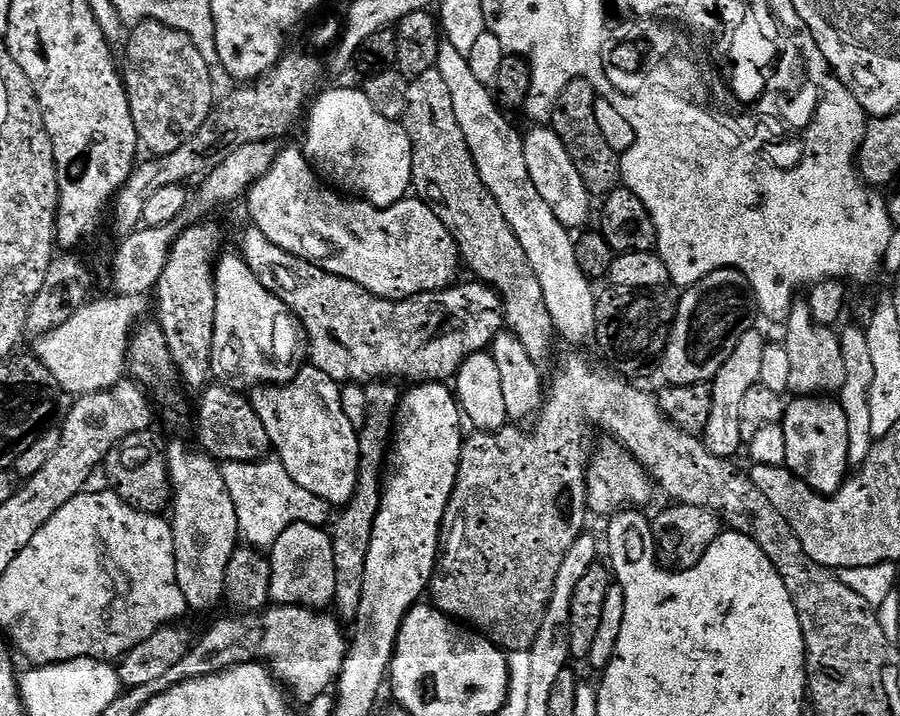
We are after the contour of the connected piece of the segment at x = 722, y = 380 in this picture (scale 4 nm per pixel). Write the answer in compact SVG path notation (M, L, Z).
M760 330L747 332L742 337L742 342L730 354L726 366L718 370L715 380L711 381L712 405L710 406L710 422L706 422L702 433L704 445L710 450L710 454L723 458L735 457L735 452L741 451L745 443L742 438L742 398L746 398L746 390L757 387L760 383L762 374L762 356L764 354L764 345L766 337L760 333Z

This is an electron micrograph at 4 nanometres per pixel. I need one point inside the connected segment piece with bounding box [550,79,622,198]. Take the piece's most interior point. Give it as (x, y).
(573, 118)

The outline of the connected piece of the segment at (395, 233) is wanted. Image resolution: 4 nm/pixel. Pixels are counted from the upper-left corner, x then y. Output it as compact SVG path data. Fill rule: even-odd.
M299 147L288 148L285 152L284 149L277 151L270 170L266 170L263 178L248 189L247 200L248 212L252 215L251 223L262 230L262 234L266 234L274 246L330 274L346 278L384 300L409 300L411 296L423 292L440 292L443 288L455 285L460 268L462 272L462 257L456 239L450 230L446 230L438 214L434 214L434 210L430 210L423 200L405 198L389 208L376 208L364 200L345 198L317 177Z

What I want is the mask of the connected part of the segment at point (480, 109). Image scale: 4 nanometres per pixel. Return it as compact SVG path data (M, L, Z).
M441 43L436 68L450 90L454 115L458 118L458 126L462 126L462 134L466 134L466 146L470 146L474 166L486 190L490 190L494 202L498 202L498 210L502 210L506 222L510 222L510 230L514 230L518 242L522 242L530 266L534 266L538 286L542 286L542 294L546 294L546 310L550 310L559 337L572 344L591 341L596 334L597 293L592 292L593 281L588 280L578 266L573 233L554 218L554 210L546 206L530 179L523 135L519 131L516 133L515 126L508 121L511 119L498 107L489 85L474 78L468 57L458 54L454 46Z

